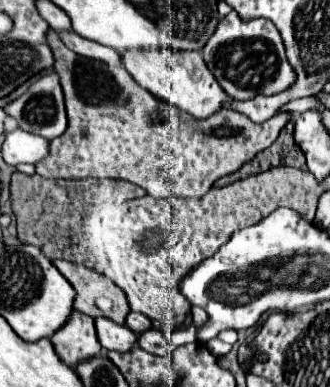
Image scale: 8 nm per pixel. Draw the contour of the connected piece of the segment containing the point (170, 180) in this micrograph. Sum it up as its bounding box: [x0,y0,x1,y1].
[36,29,294,199]

